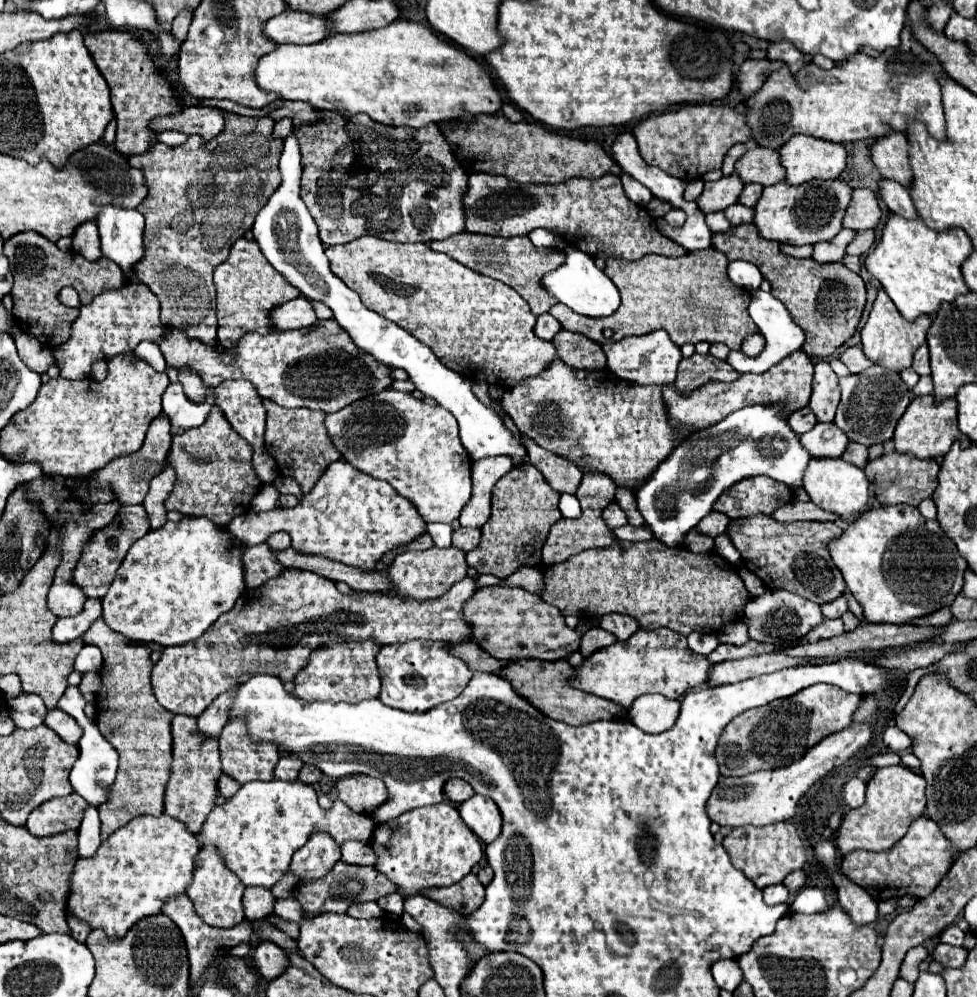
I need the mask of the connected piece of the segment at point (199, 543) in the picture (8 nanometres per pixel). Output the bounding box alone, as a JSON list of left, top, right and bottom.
[102,517,246,647]

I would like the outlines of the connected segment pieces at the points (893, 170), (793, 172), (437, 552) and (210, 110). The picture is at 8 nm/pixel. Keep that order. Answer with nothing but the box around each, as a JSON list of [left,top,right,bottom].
[[872,131,912,187],[778,135,846,185],[388,547,468,601],[152,107,224,141]]

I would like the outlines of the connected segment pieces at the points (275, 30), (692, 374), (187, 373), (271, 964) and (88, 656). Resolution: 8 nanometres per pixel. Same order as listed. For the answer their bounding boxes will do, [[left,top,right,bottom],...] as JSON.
[[264,11,330,43],[674,353,740,395],[178,367,208,403],[254,941,290,981],[74,643,102,673]]

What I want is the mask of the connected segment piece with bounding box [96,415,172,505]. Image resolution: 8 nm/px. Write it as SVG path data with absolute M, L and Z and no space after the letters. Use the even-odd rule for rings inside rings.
M160 415L150 425L150 431L146 433L144 445L136 453L120 455L120 457L112 459L102 471L98 471L96 485L98 487L110 487L118 495L122 505L138 505L138 503L142 503L146 493L148 493L150 481L158 473L162 473L162 469L166 467L166 457L170 453L170 445L172 445L172 425L170 425L170 419L166 415Z

